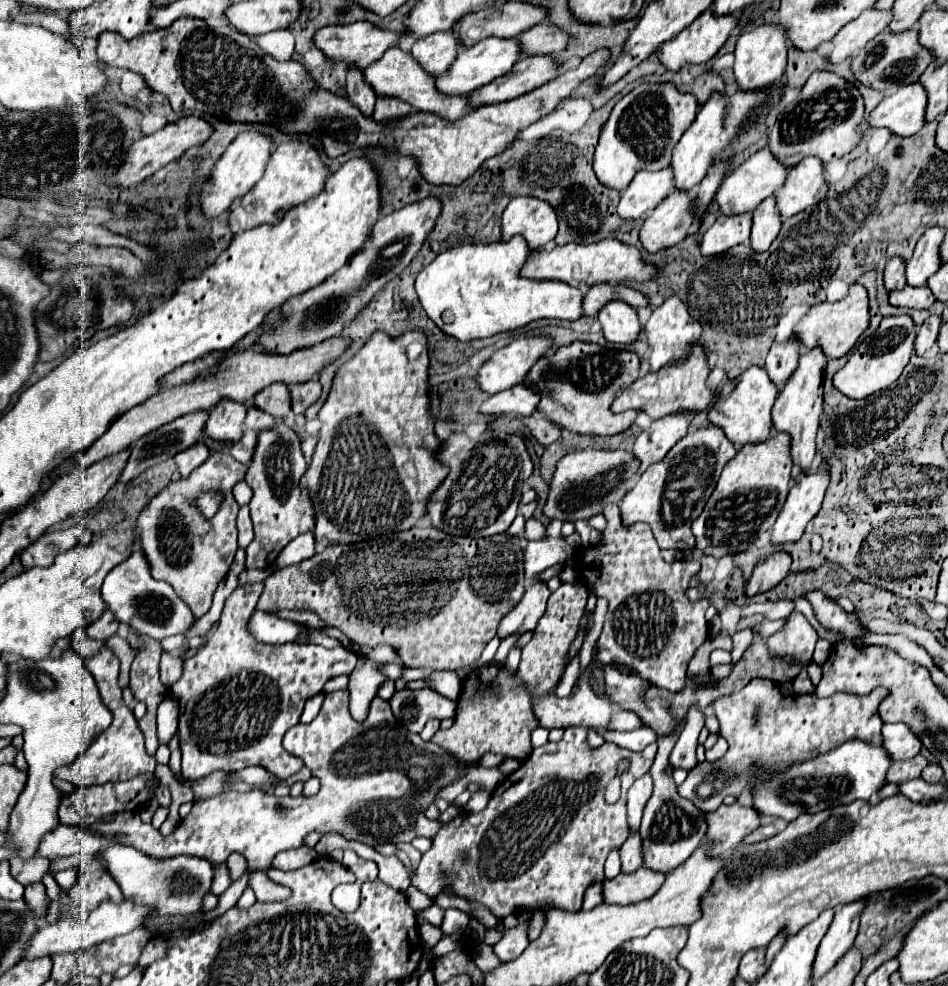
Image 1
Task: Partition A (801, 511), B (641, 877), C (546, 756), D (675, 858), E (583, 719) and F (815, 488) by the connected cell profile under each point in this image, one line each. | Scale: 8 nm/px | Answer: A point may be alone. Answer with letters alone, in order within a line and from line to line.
A F
B
C
D
E

